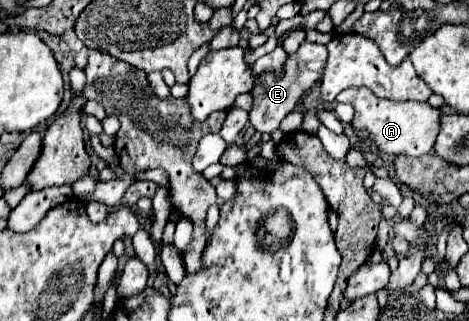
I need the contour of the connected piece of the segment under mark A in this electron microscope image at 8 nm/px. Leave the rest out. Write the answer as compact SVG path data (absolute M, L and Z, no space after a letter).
M348 88L340 94L342 102L350 102L356 110L352 120L354 132L368 132L368 140L384 154L408 154L408 156L424 156L432 150L434 140L438 136L438 118L440 110L432 108L428 102L396 102L374 96L368 88Z

